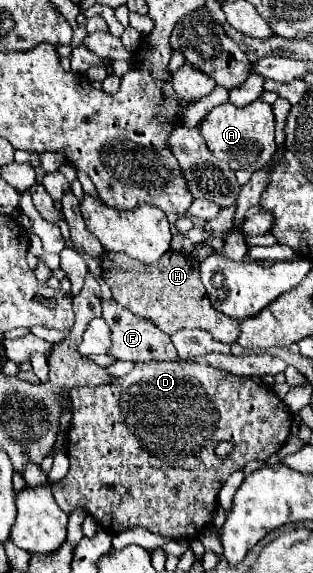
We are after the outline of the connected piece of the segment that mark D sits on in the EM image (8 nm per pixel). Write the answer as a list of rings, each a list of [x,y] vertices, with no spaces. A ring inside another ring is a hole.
[[[138,362],[126,376],[114,378],[110,384],[100,384],[96,388],[90,388],[90,386],[72,388],[70,398],[72,398],[72,422],[70,422],[68,440],[66,440],[66,456],[70,460],[70,470],[60,482],[56,482],[56,486],[52,484],[52,494],[56,496],[56,502],[60,504],[60,508],[64,508],[64,512],[68,512],[68,514],[74,508],[84,508],[100,526],[104,524],[104,530],[108,530],[108,532],[122,532],[136,524],[136,526],[142,526],[142,528],[146,528],[154,534],[160,534],[162,538],[170,538],[170,540],[198,538],[198,534],[202,534],[204,528],[208,528],[208,524],[212,522],[214,512],[216,512],[216,496],[218,494],[214,494],[214,480],[224,482],[232,472],[242,470],[246,462],[266,460],[268,456],[278,452],[278,448],[288,440],[290,426],[292,426],[292,412],[288,410],[284,400],[280,400],[274,394],[274,390],[270,386],[258,384],[250,376],[234,376],[234,374],[218,370],[214,366],[192,364],[192,362]],[[220,442],[234,444],[232,454],[224,460],[216,458],[216,454],[214,454],[214,450]]]

